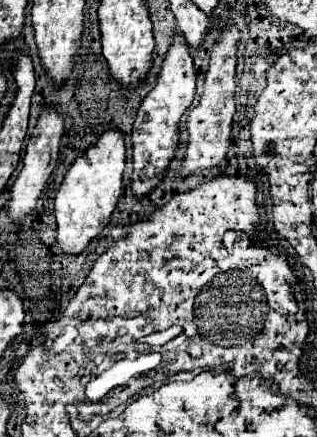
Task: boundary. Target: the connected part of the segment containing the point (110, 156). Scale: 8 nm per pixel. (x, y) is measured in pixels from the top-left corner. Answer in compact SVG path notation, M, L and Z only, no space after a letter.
M117 128L101 132L93 146L83 150L67 170L63 186L55 196L57 244L65 254L81 254L83 248L109 224L111 212L121 194L121 178L125 168L125 142Z

